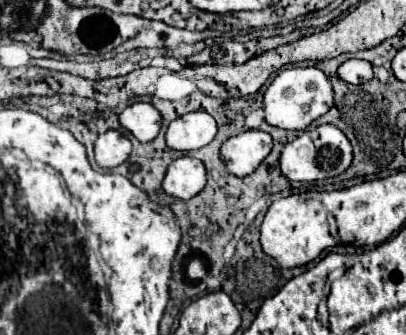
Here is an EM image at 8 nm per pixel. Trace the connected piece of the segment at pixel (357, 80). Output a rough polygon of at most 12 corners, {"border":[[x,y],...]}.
{"border":[[349,59],[339,67],[339,77],[351,85],[373,79],[371,63]]}

